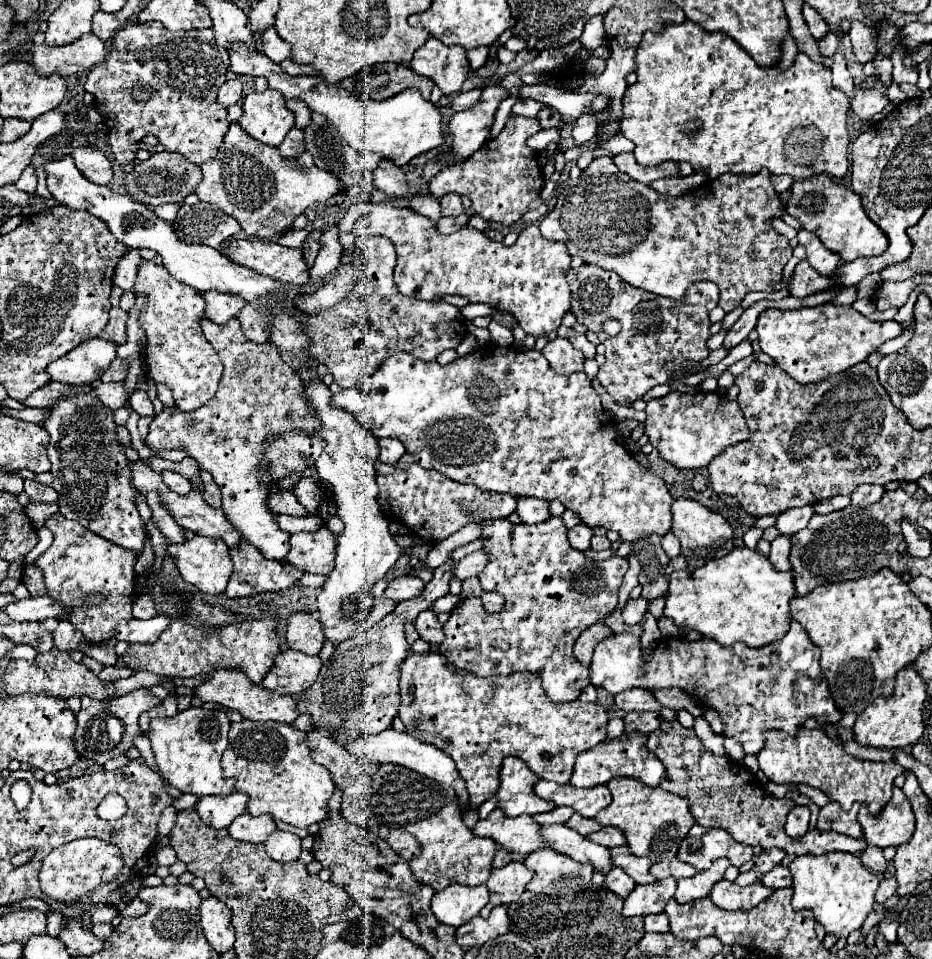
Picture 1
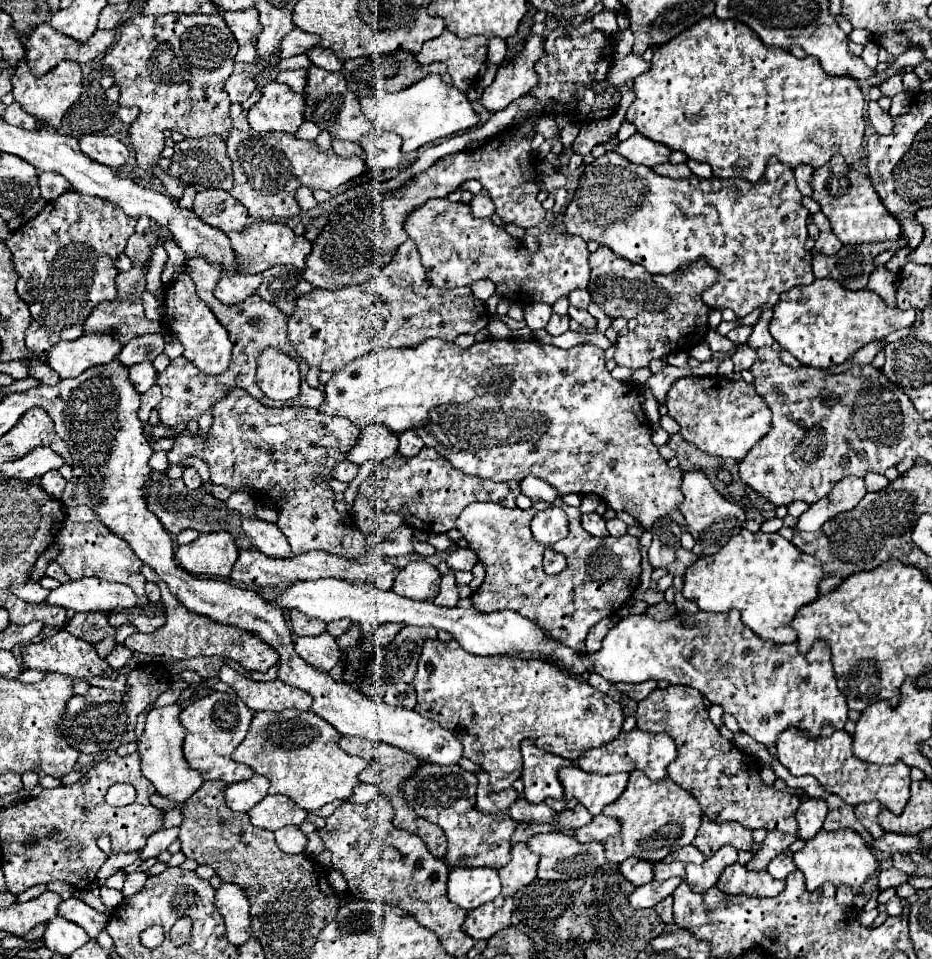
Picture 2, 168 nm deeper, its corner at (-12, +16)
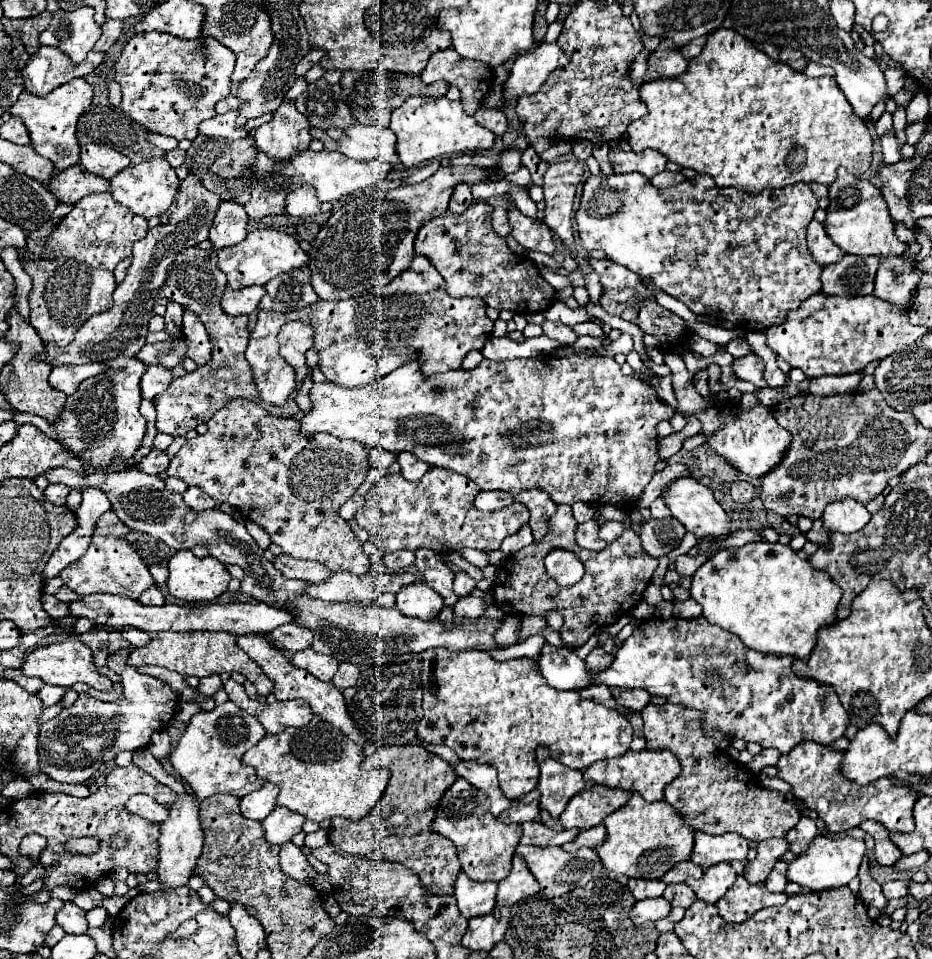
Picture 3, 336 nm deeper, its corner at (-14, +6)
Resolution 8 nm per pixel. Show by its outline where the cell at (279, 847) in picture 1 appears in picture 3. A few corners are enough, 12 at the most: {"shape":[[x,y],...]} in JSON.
{"shape":[[292,842],[280,848],[280,870],[288,878],[312,884],[316,870]]}

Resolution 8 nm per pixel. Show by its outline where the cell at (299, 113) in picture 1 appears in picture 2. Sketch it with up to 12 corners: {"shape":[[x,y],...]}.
{"shape":[[280,72],[276,80],[288,84],[296,94],[306,88],[306,72]]}

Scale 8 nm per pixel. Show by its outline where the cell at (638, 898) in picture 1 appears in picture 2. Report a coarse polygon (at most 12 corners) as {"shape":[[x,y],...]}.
{"shape":[[684,878],[652,880],[630,894],[636,910],[654,908],[670,896]]}

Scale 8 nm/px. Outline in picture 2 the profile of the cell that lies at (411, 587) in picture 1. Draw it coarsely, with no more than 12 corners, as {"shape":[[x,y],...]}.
{"shape":[[416,560],[398,572],[392,590],[434,600],[438,568]]}

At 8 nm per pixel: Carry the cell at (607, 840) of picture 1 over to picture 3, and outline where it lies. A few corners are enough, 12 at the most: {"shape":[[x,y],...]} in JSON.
{"shape":[[604,824],[582,830],[564,844],[566,852],[576,852],[584,846],[594,848],[606,838]]}

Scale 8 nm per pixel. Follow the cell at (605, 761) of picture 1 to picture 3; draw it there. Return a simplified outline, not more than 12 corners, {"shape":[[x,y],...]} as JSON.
{"shape":[[628,750],[596,762],[586,780],[662,800],[680,774],[668,750]]}

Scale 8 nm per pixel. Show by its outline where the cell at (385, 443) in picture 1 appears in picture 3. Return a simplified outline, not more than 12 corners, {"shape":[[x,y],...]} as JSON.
{"shape":[[400,452],[402,476],[418,482],[430,468],[412,452]]}

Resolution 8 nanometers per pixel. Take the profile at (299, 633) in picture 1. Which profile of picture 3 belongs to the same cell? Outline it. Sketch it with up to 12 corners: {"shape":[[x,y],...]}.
{"shape":[[284,624],[266,638],[282,652],[300,652],[312,644],[312,632]]}

